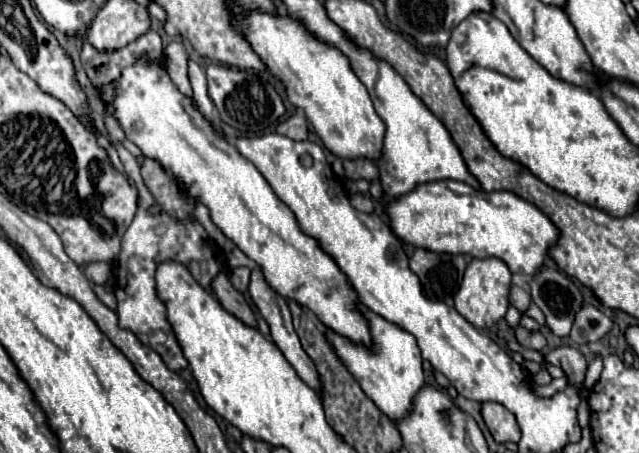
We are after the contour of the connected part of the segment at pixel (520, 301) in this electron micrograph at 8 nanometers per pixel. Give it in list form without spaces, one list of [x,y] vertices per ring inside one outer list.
[[[511,286],[511,292],[509,292],[509,302],[511,302],[511,304],[519,310],[519,312],[525,312],[531,300],[529,300],[529,296],[527,296],[521,288]]]

